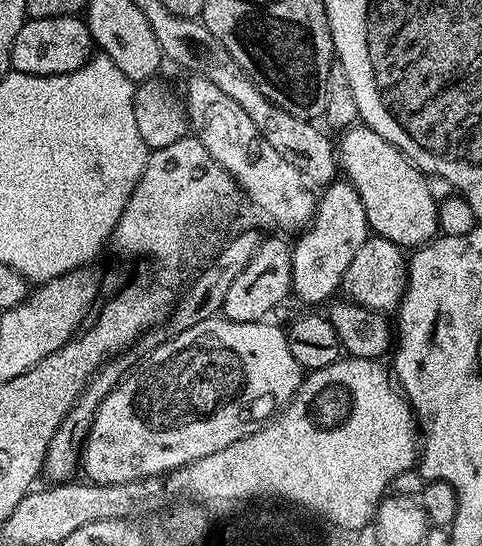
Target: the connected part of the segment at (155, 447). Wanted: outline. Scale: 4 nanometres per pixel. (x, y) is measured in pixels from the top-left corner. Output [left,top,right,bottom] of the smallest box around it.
[79,314,303,484]

